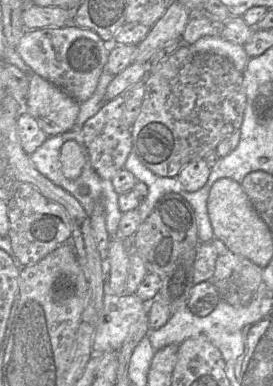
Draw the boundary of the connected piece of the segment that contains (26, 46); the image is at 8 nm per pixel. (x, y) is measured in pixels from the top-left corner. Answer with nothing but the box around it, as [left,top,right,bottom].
[16,23,109,103]

